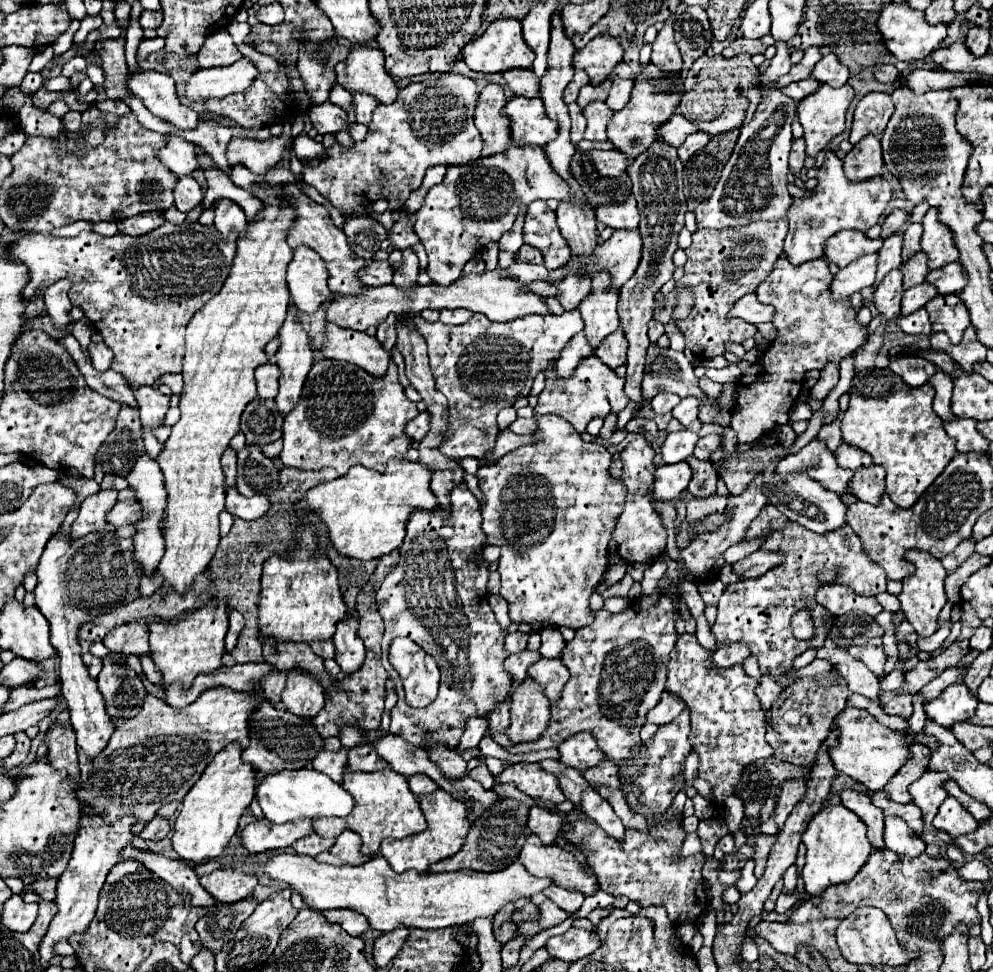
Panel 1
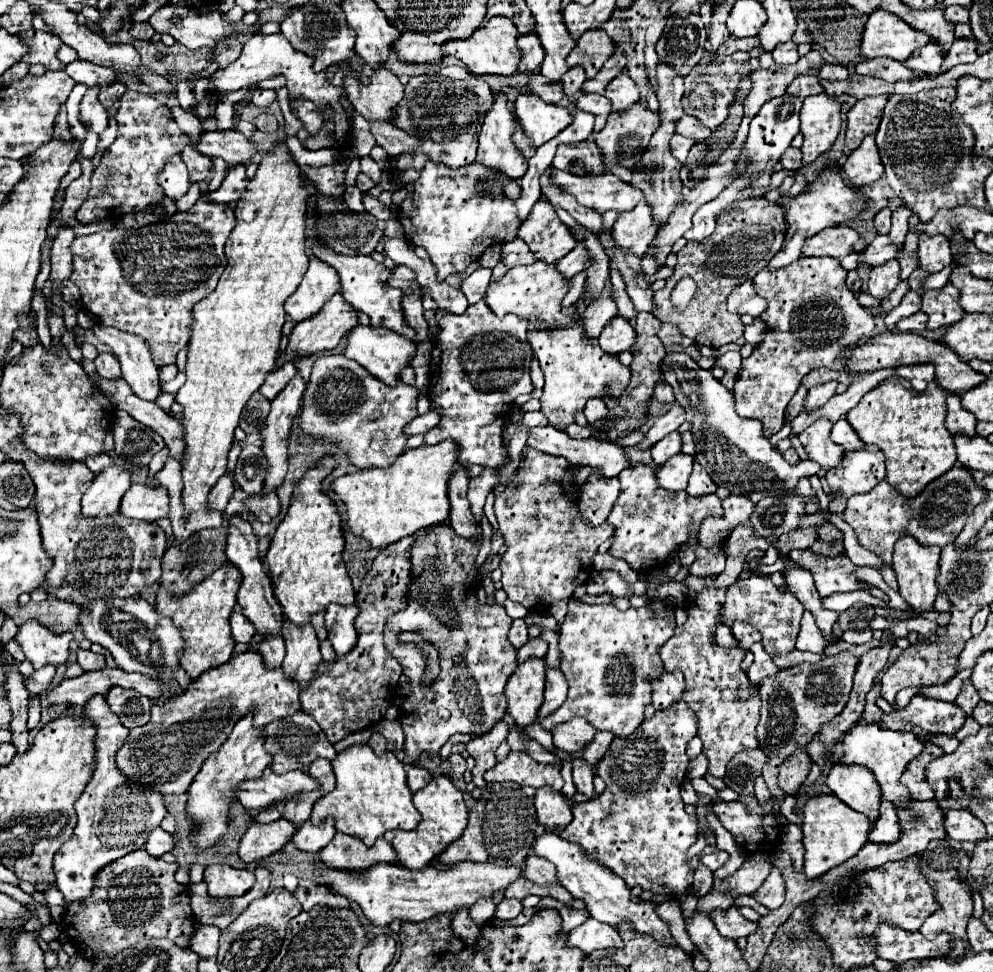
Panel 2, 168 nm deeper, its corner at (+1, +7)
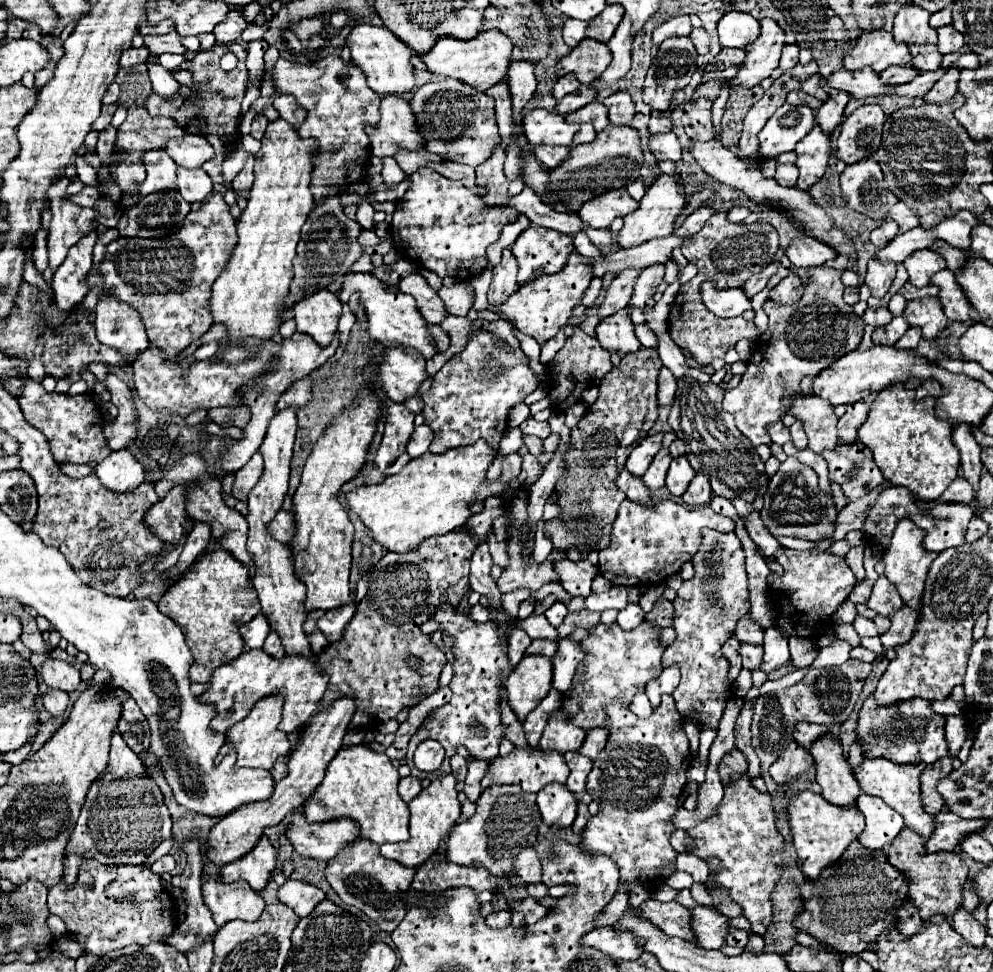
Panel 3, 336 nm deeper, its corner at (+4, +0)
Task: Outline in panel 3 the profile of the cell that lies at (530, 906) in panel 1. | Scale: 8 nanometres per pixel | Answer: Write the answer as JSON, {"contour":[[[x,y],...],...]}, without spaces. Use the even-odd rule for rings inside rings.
{"contour":[[[510,910],[492,912],[492,914],[486,918],[486,924],[492,926],[492,928],[506,928],[506,926],[512,924],[512,912],[510,912]]]}

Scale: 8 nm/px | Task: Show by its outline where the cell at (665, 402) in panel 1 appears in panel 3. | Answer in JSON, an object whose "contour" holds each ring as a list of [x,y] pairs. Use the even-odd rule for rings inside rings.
{"contour":[[[662,368],[660,378],[658,378],[658,404],[660,406],[672,404],[674,392],[676,392],[676,378],[672,376],[668,368]]]}

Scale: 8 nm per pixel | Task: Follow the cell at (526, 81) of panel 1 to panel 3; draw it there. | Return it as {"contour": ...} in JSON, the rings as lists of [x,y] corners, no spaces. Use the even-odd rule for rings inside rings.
{"contour":[[[582,86],[582,88],[576,90],[574,94],[566,94],[562,100],[558,100],[554,112],[566,116],[566,114],[570,114],[570,112],[576,110],[576,108],[586,106],[590,100],[594,100],[594,96],[596,96],[596,90],[594,90],[594,88],[590,88],[590,86]]]}

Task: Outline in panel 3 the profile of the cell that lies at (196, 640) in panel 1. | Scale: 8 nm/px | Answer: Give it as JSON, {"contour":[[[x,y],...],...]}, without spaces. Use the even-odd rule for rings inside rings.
{"contour":[[[216,546],[218,550],[212,552],[204,552],[198,562],[184,574],[180,576],[174,586],[160,598],[158,608],[170,616],[182,630],[186,636],[186,644],[190,648],[190,652],[194,654],[194,664],[190,668],[190,682],[208,682],[212,672],[228,662],[232,662],[234,658],[238,658],[244,650],[244,642],[238,634],[238,626],[246,624],[250,618],[254,618],[256,614],[260,614],[260,604],[258,604],[258,596],[254,592],[254,586],[248,578],[248,568],[242,566],[230,552],[222,550],[220,546]]]}

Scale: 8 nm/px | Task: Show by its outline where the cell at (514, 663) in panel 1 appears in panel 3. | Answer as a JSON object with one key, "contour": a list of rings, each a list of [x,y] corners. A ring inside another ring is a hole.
{"contour":[[[532,640],[532,644],[526,650],[528,656],[540,654],[540,656],[546,656],[546,658],[552,658],[554,652],[556,652],[556,642],[550,642],[550,640]]]}

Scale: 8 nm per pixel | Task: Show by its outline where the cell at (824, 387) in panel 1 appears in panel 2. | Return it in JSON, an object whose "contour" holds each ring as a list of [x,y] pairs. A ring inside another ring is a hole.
{"contour":[[[829,381],[825,385],[817,385],[817,387],[809,389],[809,393],[803,401],[803,411],[811,413],[811,411],[817,411],[819,407],[823,407],[835,395],[835,387],[837,387],[837,381]]]}

